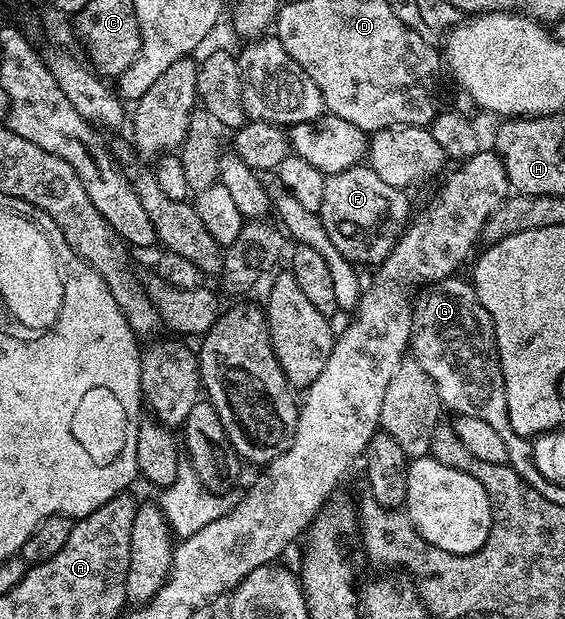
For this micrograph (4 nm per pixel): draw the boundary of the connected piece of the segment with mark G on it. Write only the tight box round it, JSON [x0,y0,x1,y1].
[408,279,510,434]

